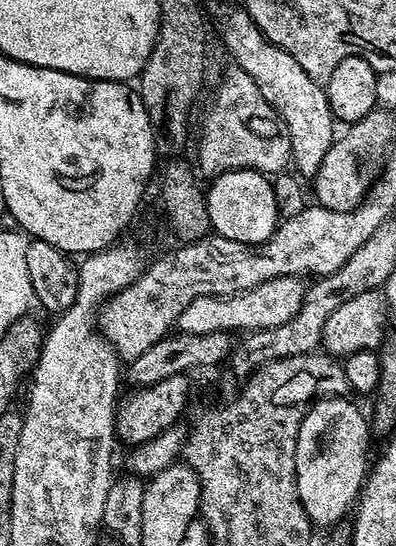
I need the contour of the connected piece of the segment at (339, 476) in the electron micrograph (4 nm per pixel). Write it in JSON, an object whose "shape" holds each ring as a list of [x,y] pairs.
{"shape":[[[336,395],[322,396],[310,404],[299,427],[295,451],[297,490],[309,520],[317,527],[337,525],[348,509],[350,512],[367,481],[365,456],[371,442],[370,422],[351,402]]]}

